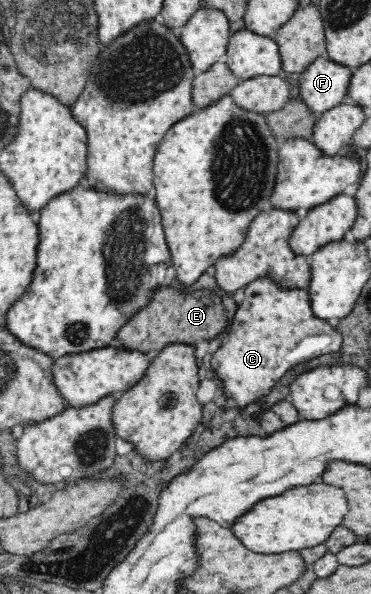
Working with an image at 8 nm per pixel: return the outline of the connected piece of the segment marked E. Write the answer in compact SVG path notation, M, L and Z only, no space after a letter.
M159 285L147 301L145 307L141 307L135 315L125 321L120 327L116 342L139 351L160 351L173 341L191 343L194 346L203 339L211 340L218 334L222 335L227 327L227 312L221 297L209 289L197 289L183 293L177 287L165 287Z

